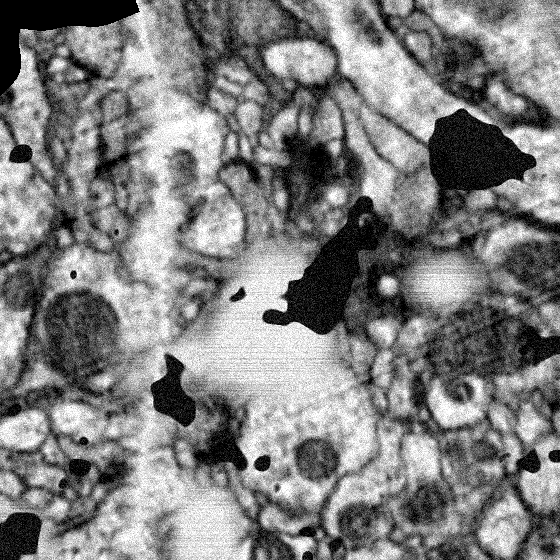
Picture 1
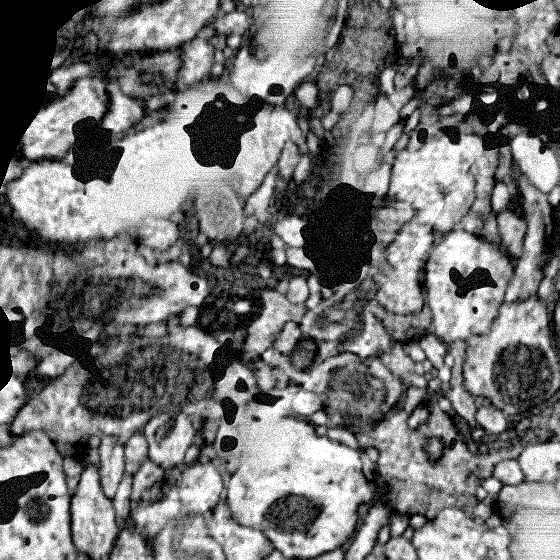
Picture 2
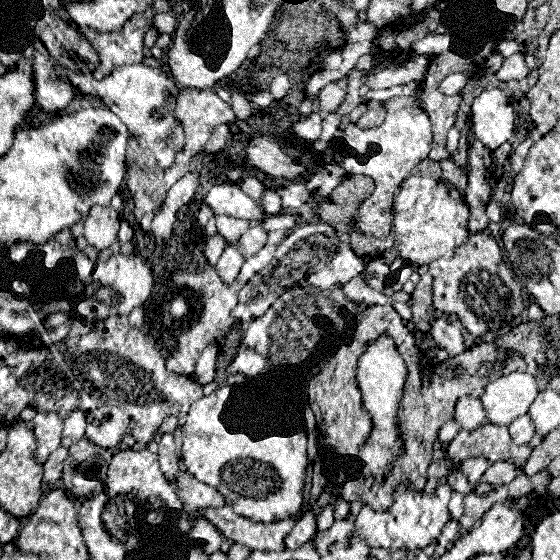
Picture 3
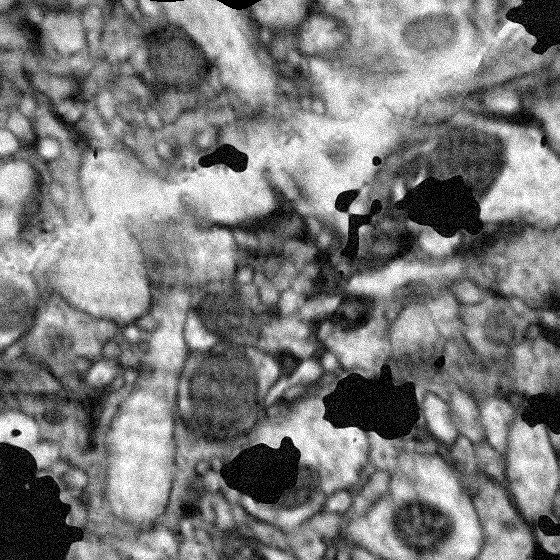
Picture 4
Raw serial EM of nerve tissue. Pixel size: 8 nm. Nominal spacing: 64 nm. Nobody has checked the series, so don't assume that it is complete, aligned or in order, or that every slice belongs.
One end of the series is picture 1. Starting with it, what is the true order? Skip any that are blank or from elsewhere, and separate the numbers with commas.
1, 2, 3, 4

